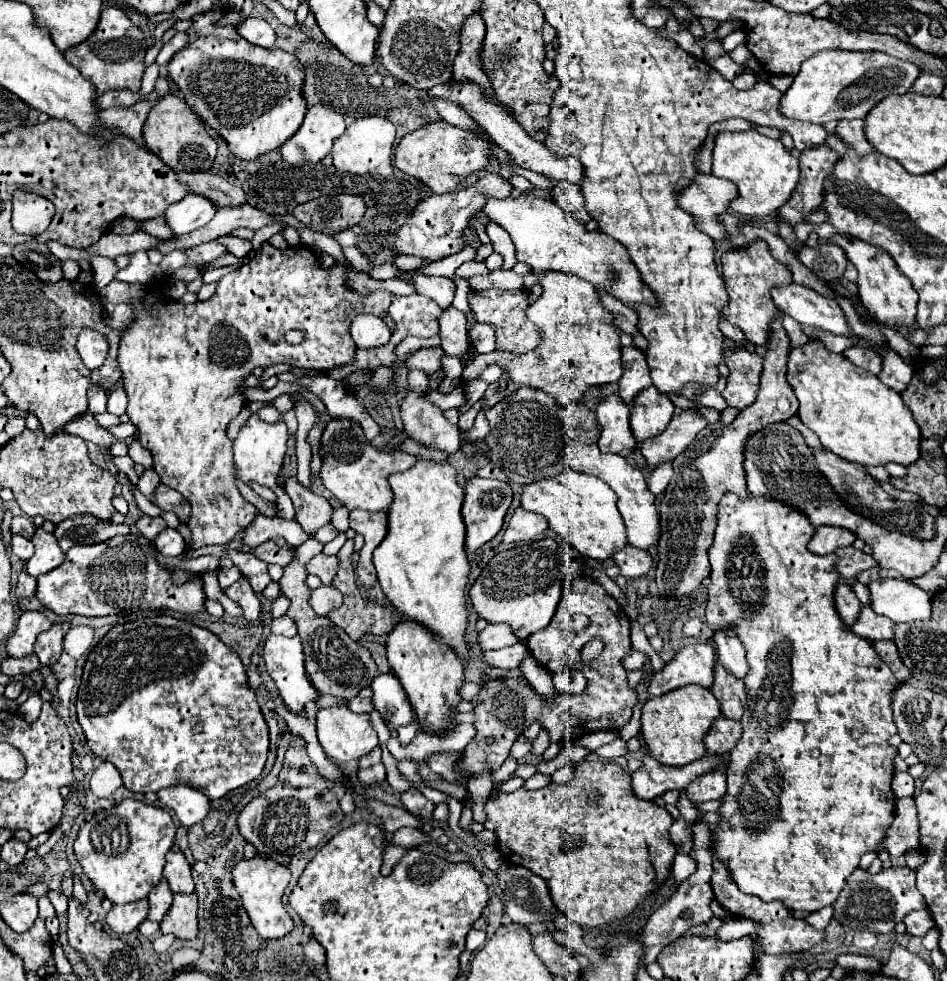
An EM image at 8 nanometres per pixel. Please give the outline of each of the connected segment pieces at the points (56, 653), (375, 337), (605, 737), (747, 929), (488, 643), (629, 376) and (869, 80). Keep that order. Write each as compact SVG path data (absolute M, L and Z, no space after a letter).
M55 623L51 629L43 631L35 643L35 655L43 665L53 665L63 653L63 637L71 623Z
M361 313L351 323L351 337L359 349L367 349L367 347L385 345L389 341L391 333L379 317Z
M591 731L591 733L587 733L587 735L583 735L583 737L579 739L579 745L595 751L597 747L601 747L601 745L605 745L605 743L611 743L611 741L615 741L617 737L619 737L617 731Z
M727 919L723 921L723 925L717 931L717 939L719 941L733 941L739 939L743 935L753 935L755 933L755 925L747 919Z
M489 623L487 629L479 633L481 649L501 649L505 645L515 645L519 637L507 627L507 623Z
M623 347L621 361L623 361L623 375L619 379L619 395L629 407L633 407L635 395L639 395L639 391L651 385L649 367L645 355L635 347Z
M821 51L801 65L801 71L795 75L793 85L781 97L781 113L787 119L819 125L855 117L865 119L865 115L887 95L907 93L917 77L917 65L895 59L887 53Z

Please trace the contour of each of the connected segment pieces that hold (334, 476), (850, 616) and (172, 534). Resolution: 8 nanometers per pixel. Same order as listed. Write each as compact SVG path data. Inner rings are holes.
M331 419L321 437L321 453L325 453L325 463L321 467L323 485L349 509L367 509L367 511L383 511L387 513L393 501L393 493L389 487L389 475L407 471L415 465L415 457L403 451L381 453L365 441L365 433L359 423L351 423L347 419L335 421Z
M841 581L835 589L835 607L837 607L837 613L839 617L843 619L843 623L847 627L851 627L855 623L855 619L859 619L859 607L861 601L857 599L853 587L849 585L849 581Z
M165 529L153 543L157 543L157 549L159 549L165 557L181 555L181 553L185 553L185 549L187 549L183 537L181 537L179 531L175 531L175 529Z

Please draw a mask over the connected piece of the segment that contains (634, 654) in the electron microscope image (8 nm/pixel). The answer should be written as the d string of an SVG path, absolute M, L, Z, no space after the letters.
M631 649L631 651L625 655L625 659L623 659L623 667L625 667L625 671L641 669L641 667L645 665L645 661L647 661L647 655L645 655L645 653L641 653L641 651L637 651L637 649Z

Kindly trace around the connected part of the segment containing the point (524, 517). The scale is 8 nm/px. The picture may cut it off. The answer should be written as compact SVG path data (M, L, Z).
M521 507L515 509L511 521L505 529L503 543L517 543L517 541L533 541L547 529L547 519L537 513L529 513Z

